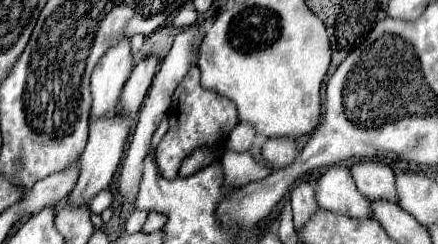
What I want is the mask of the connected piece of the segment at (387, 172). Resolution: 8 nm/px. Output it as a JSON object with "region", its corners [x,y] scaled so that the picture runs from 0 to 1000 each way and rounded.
{"region":[[[824,656],[806,664],[797,680],[797,705],[806,713],[806,738],[815,754],[815,779],[833,795],[842,820],[906,820],[902,803],[902,713],[897,697],[856,656]]]}

